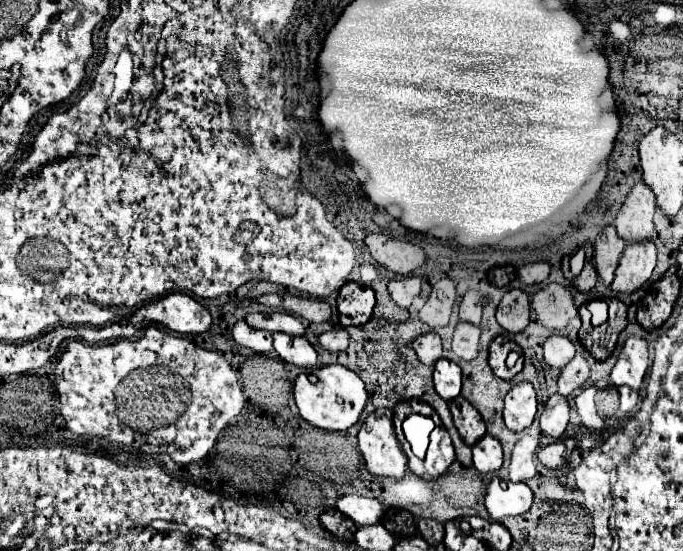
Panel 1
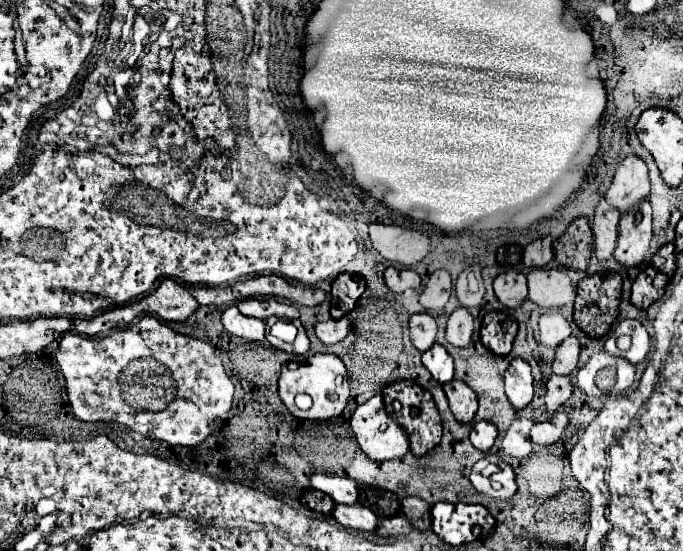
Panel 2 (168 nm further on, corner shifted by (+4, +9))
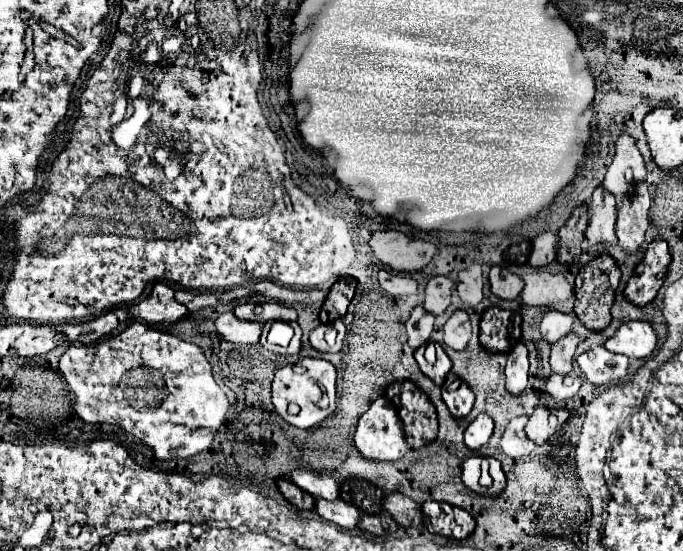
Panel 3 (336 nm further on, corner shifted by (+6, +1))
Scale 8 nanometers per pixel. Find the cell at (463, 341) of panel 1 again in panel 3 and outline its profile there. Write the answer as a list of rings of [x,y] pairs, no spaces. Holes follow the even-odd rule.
[[[465,310],[453,312],[453,316],[445,322],[445,344],[453,350],[465,350],[469,336],[471,336],[471,324],[469,314]]]

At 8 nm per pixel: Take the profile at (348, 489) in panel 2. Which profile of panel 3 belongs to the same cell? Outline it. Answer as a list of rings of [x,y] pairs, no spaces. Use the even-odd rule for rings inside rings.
[[[295,470],[291,474],[293,482],[313,498],[325,498],[325,500],[341,500],[341,488],[335,478],[323,476],[323,474],[313,474],[313,472],[303,472]]]

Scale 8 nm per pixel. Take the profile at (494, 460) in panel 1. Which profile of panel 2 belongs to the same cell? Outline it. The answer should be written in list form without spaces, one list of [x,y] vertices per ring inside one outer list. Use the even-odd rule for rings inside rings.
[[[481,420],[471,430],[471,444],[481,452],[489,452],[495,438],[497,438],[497,426],[493,422]]]

